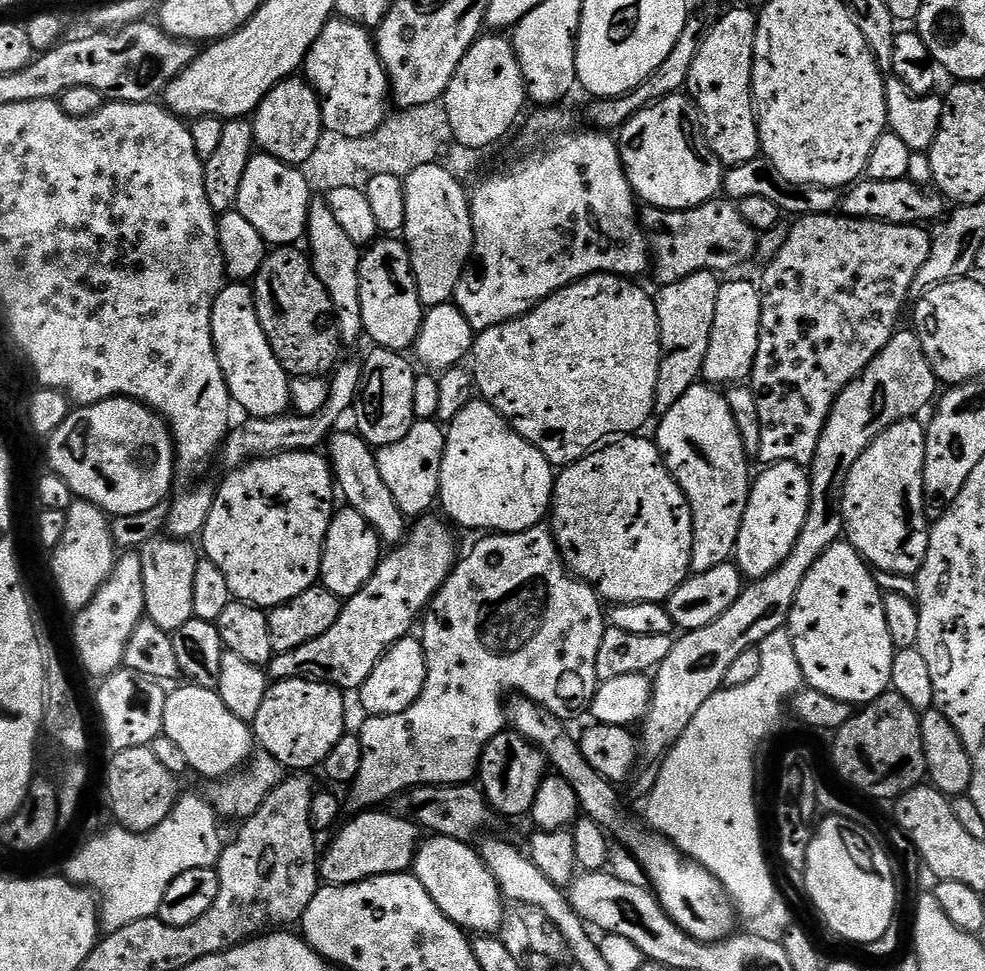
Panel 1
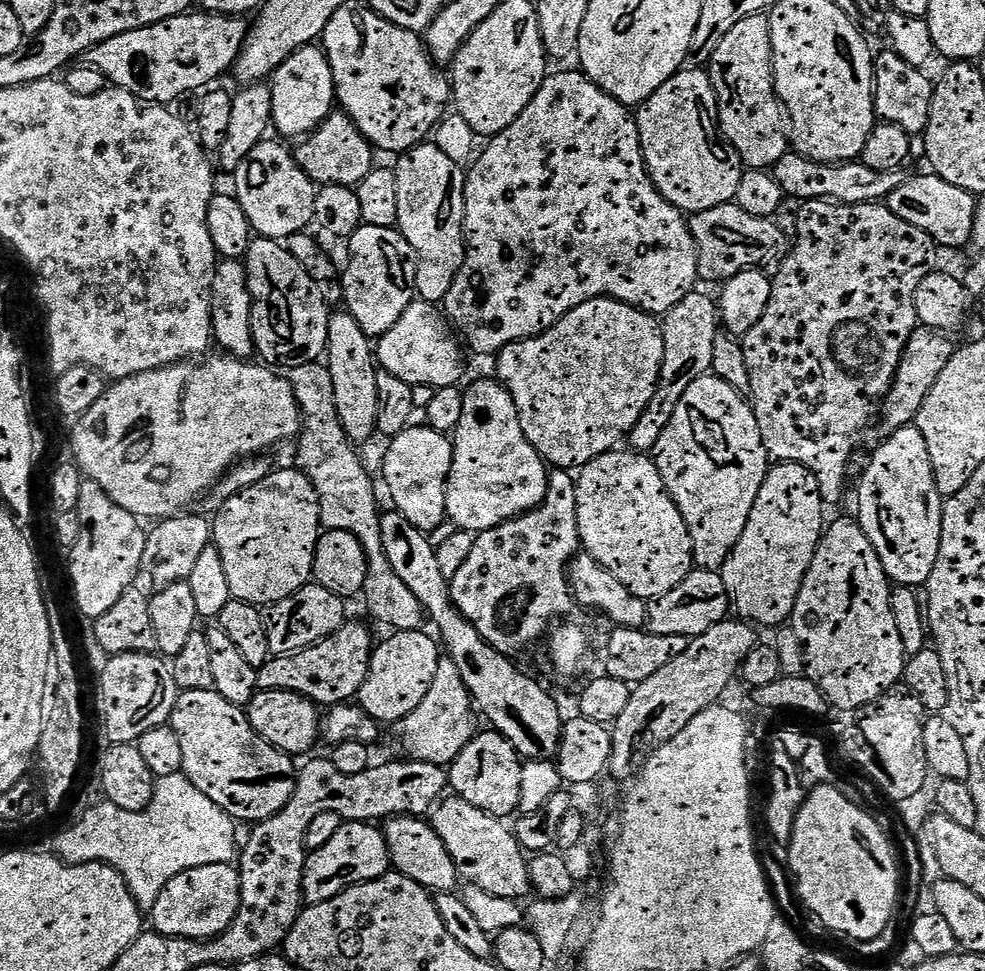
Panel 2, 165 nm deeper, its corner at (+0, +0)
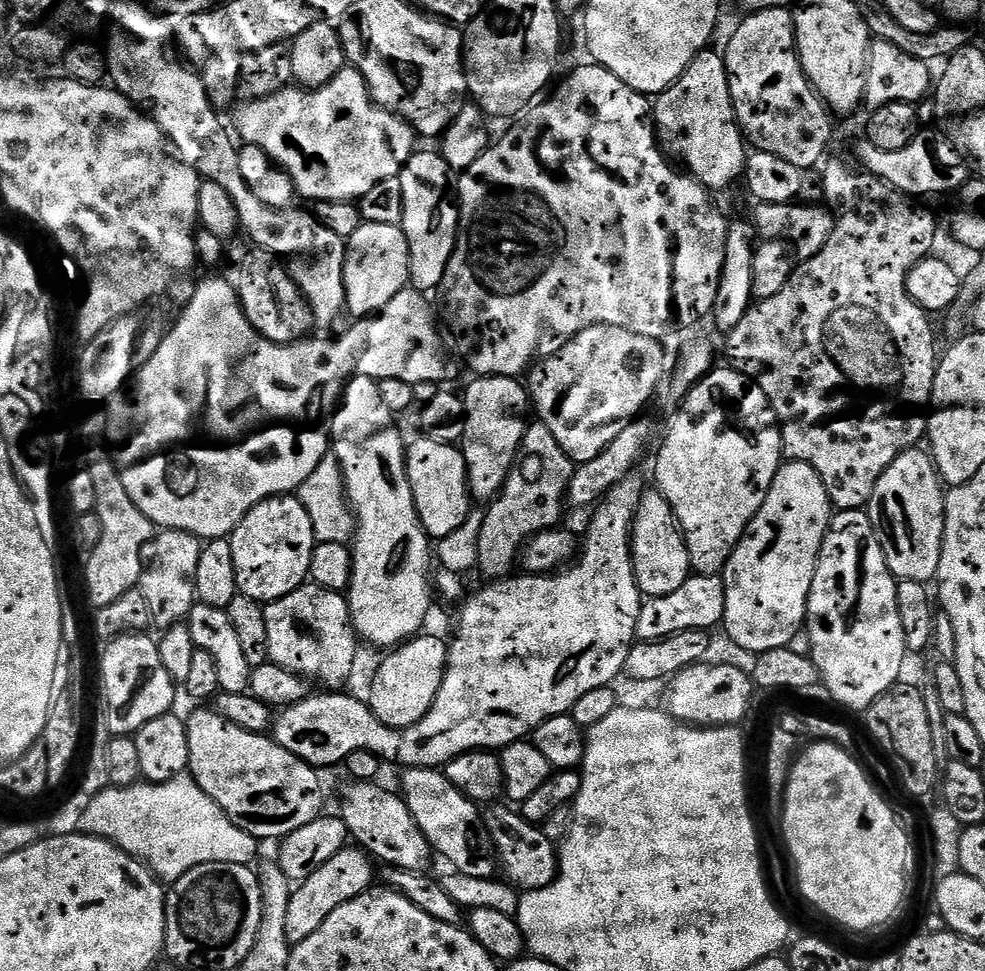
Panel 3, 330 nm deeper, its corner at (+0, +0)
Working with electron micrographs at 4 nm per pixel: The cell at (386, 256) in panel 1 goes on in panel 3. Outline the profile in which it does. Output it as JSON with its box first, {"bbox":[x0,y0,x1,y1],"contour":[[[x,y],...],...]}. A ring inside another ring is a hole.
{"bbox":[344,222,410,318],"contour":[[[361,222],[358,230],[347,237],[346,262],[344,263],[344,284],[348,287],[348,304],[353,317],[367,318],[379,314],[400,292],[409,287],[410,274],[410,246],[401,225],[382,226],[382,222]]]}

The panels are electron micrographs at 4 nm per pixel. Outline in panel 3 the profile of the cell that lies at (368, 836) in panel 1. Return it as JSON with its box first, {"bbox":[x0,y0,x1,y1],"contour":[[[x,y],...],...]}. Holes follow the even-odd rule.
{"bbox":[286,846,378,944],"contour":[[[349,846],[338,850],[338,854],[334,854],[334,858],[326,862],[326,866],[314,870],[310,878],[299,881],[289,900],[289,914],[286,915],[286,938],[290,944],[306,942],[306,938],[310,938],[310,934],[314,934],[314,930],[318,930],[318,926],[322,926],[322,922],[326,922],[326,918],[330,918],[330,914],[334,914],[338,906],[369,891],[374,884],[372,879],[375,876],[377,879],[378,876],[378,872],[372,869],[372,864],[374,865],[373,857],[363,848]]]}

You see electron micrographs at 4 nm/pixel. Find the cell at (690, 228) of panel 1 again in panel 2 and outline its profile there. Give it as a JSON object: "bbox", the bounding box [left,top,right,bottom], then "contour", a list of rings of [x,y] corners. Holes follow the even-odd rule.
{"bbox":[690,204,790,282],"contour":[[[739,204],[714,206],[714,210],[695,213],[691,217],[690,227],[696,242],[696,253],[700,258],[699,275],[708,280],[723,282],[734,278],[747,268],[763,265],[767,256],[783,257],[790,240],[784,237],[782,229],[775,219],[766,216],[755,216],[742,210]]]}

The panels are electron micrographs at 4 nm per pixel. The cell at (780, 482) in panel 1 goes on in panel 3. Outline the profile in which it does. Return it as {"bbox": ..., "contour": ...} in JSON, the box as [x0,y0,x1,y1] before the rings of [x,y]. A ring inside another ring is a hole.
{"bbox":[722,460,834,654],"contour":[[[788,460],[781,463],[780,469],[774,474],[774,482],[770,486],[770,490],[766,494],[766,502],[762,502],[762,506],[758,510],[758,514],[748,523],[748,528],[744,532],[744,537],[736,543],[736,549],[732,551],[732,556],[725,566],[722,579],[724,581],[724,589],[726,590],[726,610],[724,611],[723,631],[728,631],[728,636],[741,648],[744,652],[752,652],[751,654],[759,654],[766,650],[778,650],[779,648],[787,648],[793,643],[792,639],[796,635],[801,635],[802,629],[805,627],[808,618],[808,595],[810,594],[810,586],[814,582],[814,570],[816,569],[816,560],[820,557],[820,547],[824,541],[824,535],[828,532],[828,523],[832,521],[834,509],[832,503],[828,501],[826,494],[826,486],[822,486],[822,478],[818,478],[818,474],[808,464],[803,464],[797,460]]]}

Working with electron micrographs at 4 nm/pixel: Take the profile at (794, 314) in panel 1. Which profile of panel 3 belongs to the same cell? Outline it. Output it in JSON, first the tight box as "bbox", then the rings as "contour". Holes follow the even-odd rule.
{"bbox":[724,159,938,512],"contour":[[[829,159],[827,163],[823,165],[824,168],[824,200],[823,203],[831,208],[831,211],[835,213],[834,223],[832,225],[832,233],[830,238],[826,242],[826,246],[822,246],[822,250],[818,250],[818,254],[814,254],[814,258],[809,260],[800,260],[799,263],[793,267],[792,277],[786,282],[786,286],[782,286],[782,290],[778,290],[778,294],[774,294],[774,298],[766,298],[765,300],[758,300],[753,303],[752,307],[748,309],[746,318],[742,318],[742,322],[738,322],[738,326],[734,326],[732,332],[727,333],[726,339],[728,340],[724,344],[724,352],[728,355],[727,363],[735,370],[740,372],[744,376],[747,376],[752,383],[757,384],[762,390],[762,394],[766,394],[766,398],[770,402],[772,407],[772,413],[776,416],[776,422],[780,429],[780,442],[782,445],[782,452],[788,460],[797,460],[803,464],[808,464],[816,471],[818,478],[822,478],[822,486],[826,486],[826,494],[828,495],[828,501],[832,503],[833,509],[849,512],[855,508],[863,509],[868,503],[868,499],[874,494],[874,486],[878,482],[878,478],[882,478],[882,474],[886,470],[886,466],[890,466],[890,462],[894,462],[894,458],[898,458],[898,454],[908,451],[910,448],[917,447],[925,439],[926,436],[926,411],[924,407],[929,407],[932,398],[932,387],[934,386],[934,378],[936,377],[936,365],[938,363],[938,351],[936,352],[936,336],[932,333],[932,324],[930,321],[929,313],[925,312],[923,308],[919,308],[916,303],[908,296],[906,290],[906,278],[910,274],[910,270],[920,260],[928,259],[932,248],[936,244],[936,220],[923,208],[923,203],[917,202],[913,197],[906,196],[904,193],[894,190],[886,182],[882,182],[876,176],[871,176],[870,173],[863,170],[855,170],[851,172],[846,165],[840,160]]]}

